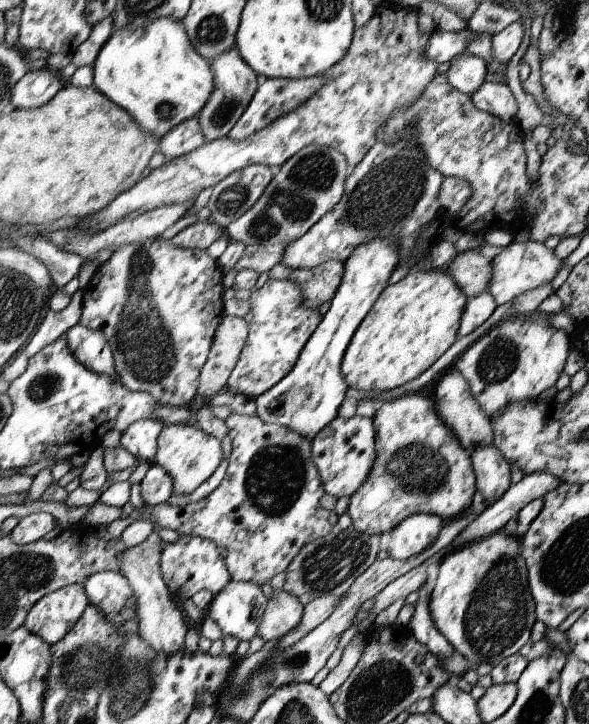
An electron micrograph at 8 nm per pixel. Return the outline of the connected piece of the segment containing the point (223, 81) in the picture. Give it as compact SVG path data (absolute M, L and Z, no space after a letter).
M231 47L217 55L210 64L211 70L214 71L214 89L211 97L208 98L207 105L196 116L206 142L226 137L230 133L246 111L258 88L258 74L244 62L236 47Z

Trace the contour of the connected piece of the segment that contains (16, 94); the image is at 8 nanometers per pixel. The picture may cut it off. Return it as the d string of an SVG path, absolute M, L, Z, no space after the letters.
M47 67L29 71L11 92L11 108L41 108L63 89L64 84L66 82L60 78L60 73L50 72Z

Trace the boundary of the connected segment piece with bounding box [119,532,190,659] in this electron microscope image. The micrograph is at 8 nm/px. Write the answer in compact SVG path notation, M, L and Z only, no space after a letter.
M152 532L141 544L122 551L119 554L119 572L128 580L136 596L135 612L139 636L157 654L163 653L170 659L185 650L185 638L190 624L184 610L173 604L169 589L164 583L160 565L163 542L156 532Z

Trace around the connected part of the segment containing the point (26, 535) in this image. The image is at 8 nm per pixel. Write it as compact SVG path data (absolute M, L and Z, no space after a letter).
M38 512L38 514L30 514L20 519L9 537L19 545L28 545L42 539L45 534L58 526L60 526L60 523L52 514Z

